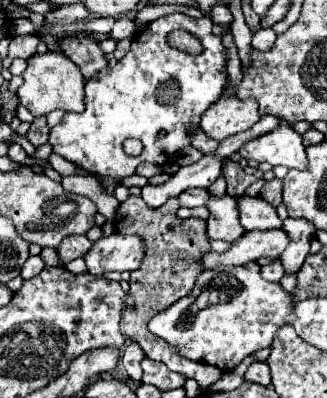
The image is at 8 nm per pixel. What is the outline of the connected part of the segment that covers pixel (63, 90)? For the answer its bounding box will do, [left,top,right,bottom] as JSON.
[17,51,85,117]

